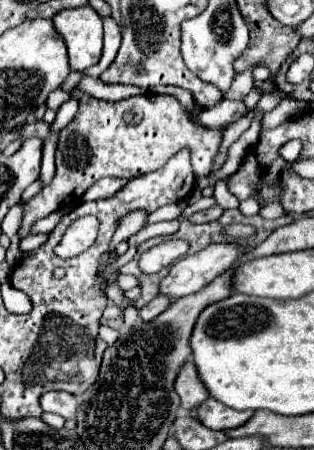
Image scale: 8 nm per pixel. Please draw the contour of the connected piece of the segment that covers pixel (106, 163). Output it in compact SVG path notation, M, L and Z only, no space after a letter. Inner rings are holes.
M78 88L72 92L72 96L80 102L78 114L60 132L56 150L56 174L52 182L24 206L24 220L18 230L20 238L30 234L30 228L36 220L48 216L54 210L60 210L62 206L80 200L82 194L96 180L106 176L136 178L154 172L162 168L182 148L190 148L192 168L198 178L210 174L210 168L222 144L222 134L194 128L194 124L188 120L176 98L142 94L118 102L108 102L88 96ZM118 172L132 172L132 174L118 174Z

